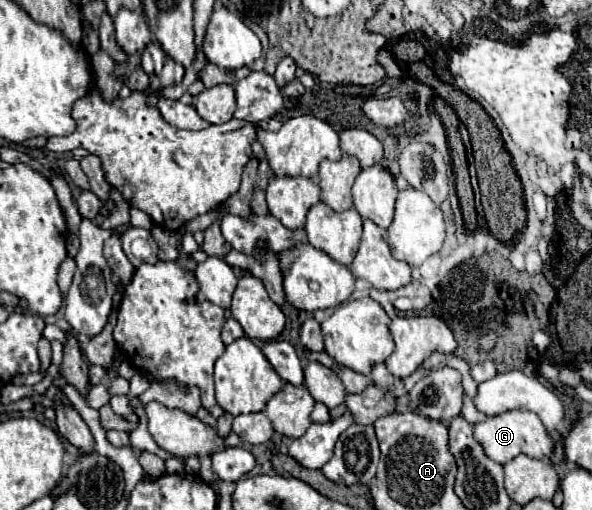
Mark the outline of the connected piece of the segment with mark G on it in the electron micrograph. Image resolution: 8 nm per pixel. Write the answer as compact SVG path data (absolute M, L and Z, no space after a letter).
M510 410L500 416L486 418L484 422L474 424L472 436L484 448L484 454L498 464L506 464L518 454L526 454L530 458L544 458L544 456L550 456L552 452L552 440L542 420L534 412L526 412L526 410Z

